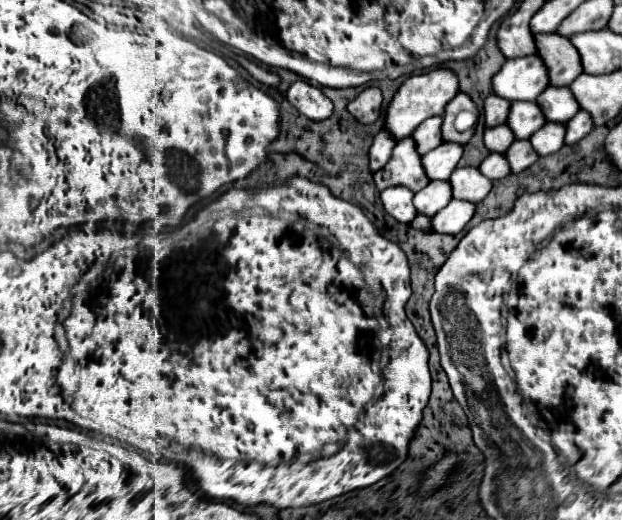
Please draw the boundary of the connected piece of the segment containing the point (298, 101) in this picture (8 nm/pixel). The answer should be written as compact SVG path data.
M306 81L292 83L286 91L286 99L312 121L324 121L334 113L334 105L330 103L330 99L318 87Z

